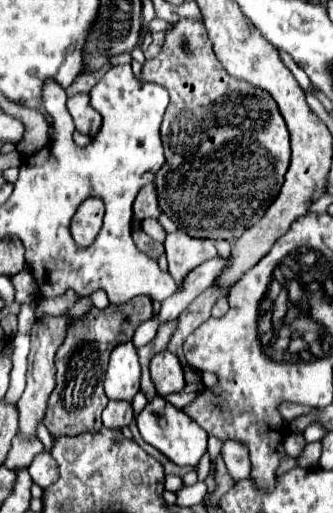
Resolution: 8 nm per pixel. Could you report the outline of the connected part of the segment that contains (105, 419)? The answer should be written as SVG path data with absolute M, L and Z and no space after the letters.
M110 401L102 413L102 425L108 429L120 429L134 421L132 405L126 401Z

